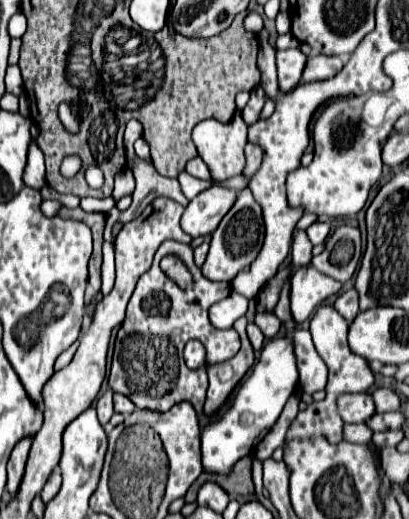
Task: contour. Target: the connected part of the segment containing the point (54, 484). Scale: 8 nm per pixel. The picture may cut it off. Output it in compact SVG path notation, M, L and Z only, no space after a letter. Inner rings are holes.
M55 469L53 473L51 473L51 477L49 477L49 481L47 481L47 485L43 487L43 491L41 491L41 499L43 503L48 503L59 493L61 487L61 471L59 469Z

